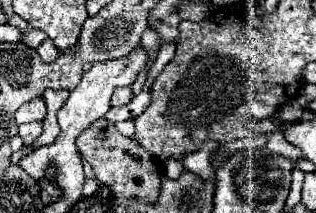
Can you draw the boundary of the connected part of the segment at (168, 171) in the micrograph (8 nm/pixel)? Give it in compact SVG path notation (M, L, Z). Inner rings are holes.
M174 158L168 159L168 161L165 161L163 165L165 174L173 180L177 180L184 169L182 162Z

